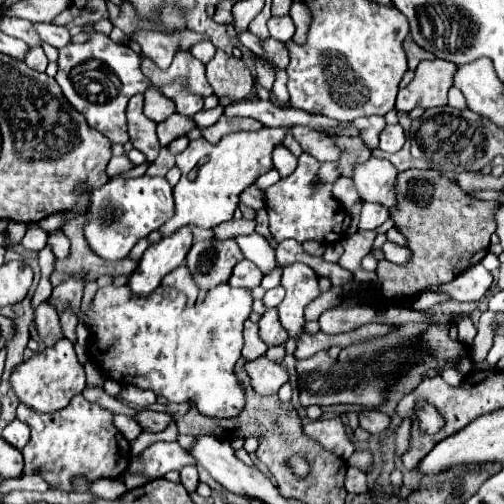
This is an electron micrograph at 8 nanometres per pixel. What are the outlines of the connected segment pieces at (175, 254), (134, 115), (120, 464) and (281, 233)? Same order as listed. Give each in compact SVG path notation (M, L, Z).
M183 227L177 229L173 235L151 243L143 253L137 271L129 279L131 291L137 295L147 295L155 291L161 285L163 277L185 261L191 249L191 239L191 229Z
M135 95L131 97L129 105L127 105L127 121L129 121L129 139L133 143L135 149L139 149L145 157L147 157L147 163L153 163L159 155L159 141L157 141L157 133L155 133L155 121L147 119L145 113L143 113L143 95Z
M75 395L71 403L55 413L33 415L27 405L19 405L19 421L41 419L43 427L31 427L31 441L23 449L25 475L43 477L53 489L73 491L71 479L85 477L87 481L97 481L103 477L117 479L125 475L131 463L131 443L115 429L113 413L89 403L83 395Z
M303 153L299 157L297 169L287 179L277 181L273 187L265 191L265 197L267 197L265 207L267 207L267 213L271 213L269 229L275 241L295 239L303 243L313 239L313 241L319 241L319 243L325 241L325 245L331 245L343 239L343 221L347 213L331 193L331 187L339 175L341 173L337 163L319 163L313 157L307 157L307 153Z

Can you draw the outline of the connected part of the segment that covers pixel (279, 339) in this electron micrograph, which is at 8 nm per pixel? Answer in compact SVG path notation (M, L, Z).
M267 309L263 315L261 315L261 321L259 321L259 335L263 337L263 341L273 347L273 345L283 345L289 337L287 337L287 331L281 327L279 323L279 317L277 317L277 309Z

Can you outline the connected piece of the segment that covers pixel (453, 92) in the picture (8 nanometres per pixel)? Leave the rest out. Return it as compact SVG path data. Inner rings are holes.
M454 86L451 87L448 92L448 105L459 110L463 110L467 107L464 95L458 88Z

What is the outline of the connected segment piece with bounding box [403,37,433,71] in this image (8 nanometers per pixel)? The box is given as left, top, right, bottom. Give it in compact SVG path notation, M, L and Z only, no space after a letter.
M411 37L405 39L403 49L405 49L405 53L407 53L407 63L409 63L409 69L411 69L411 71L415 71L415 67L419 65L419 61L423 61L423 59L433 59L433 53L421 49Z

